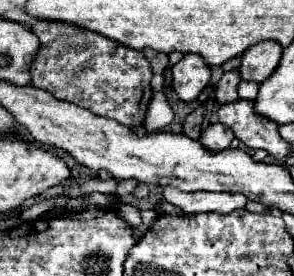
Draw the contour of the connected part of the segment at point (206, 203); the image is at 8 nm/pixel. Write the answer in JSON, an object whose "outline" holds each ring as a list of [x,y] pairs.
{"outline":[[[163,187],[161,194],[165,200],[179,207],[185,214],[194,213],[232,213],[236,209],[244,209],[248,199],[244,195],[236,193],[224,193],[224,191],[196,191],[186,193],[175,187]]]}

